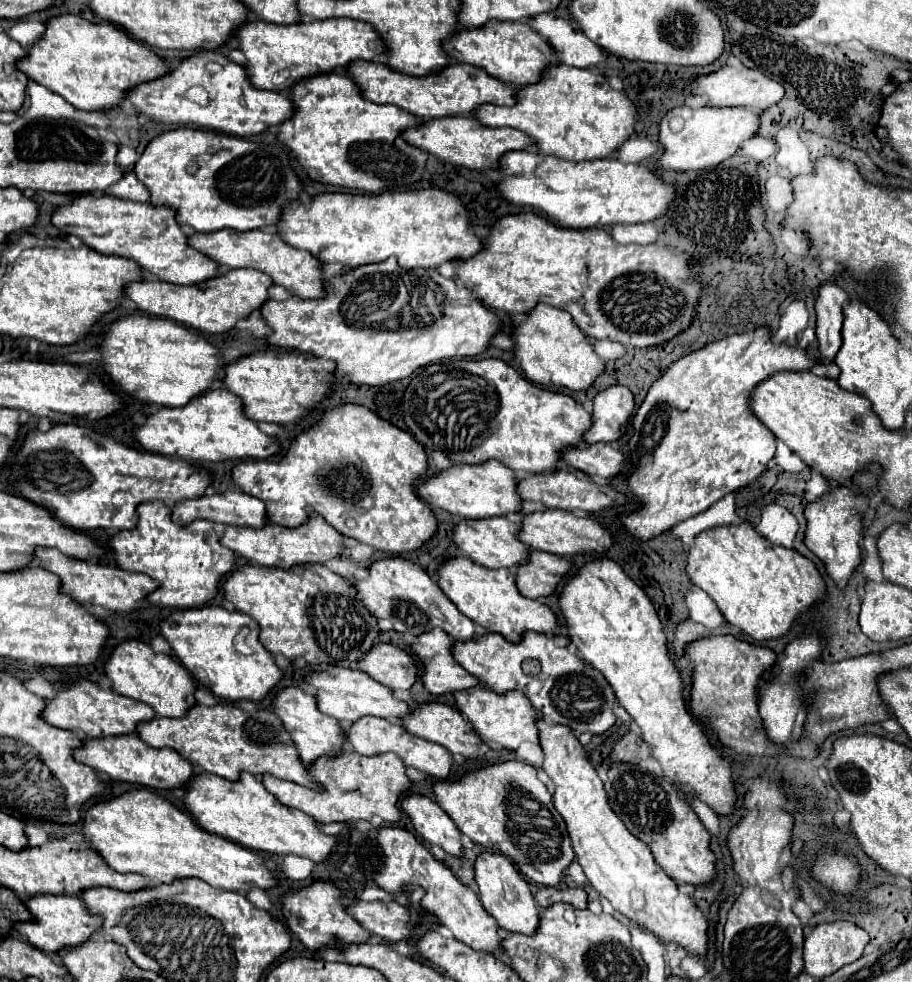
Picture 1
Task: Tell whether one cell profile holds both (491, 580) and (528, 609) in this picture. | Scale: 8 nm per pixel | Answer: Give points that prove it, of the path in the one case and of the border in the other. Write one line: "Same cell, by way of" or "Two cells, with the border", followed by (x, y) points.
Same cell, by way of (506, 600)

